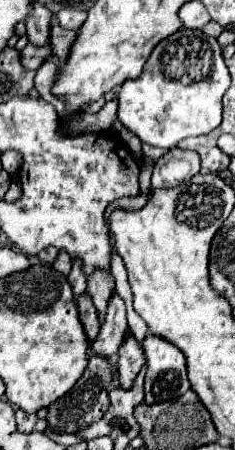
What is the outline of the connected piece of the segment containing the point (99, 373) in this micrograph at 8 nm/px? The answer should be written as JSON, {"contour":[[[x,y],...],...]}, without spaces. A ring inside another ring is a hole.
{"contour":[[[94,355],[90,357],[80,381],[76,383],[76,387],[72,387],[72,391],[68,391],[68,395],[60,397],[56,403],[52,403],[52,407],[48,407],[48,417],[46,417],[46,427],[54,433],[76,433],[86,429],[88,425],[96,423],[102,419],[104,411],[108,411],[108,385],[112,381],[112,367],[104,367],[104,363],[100,363],[100,359],[96,359]]]}

